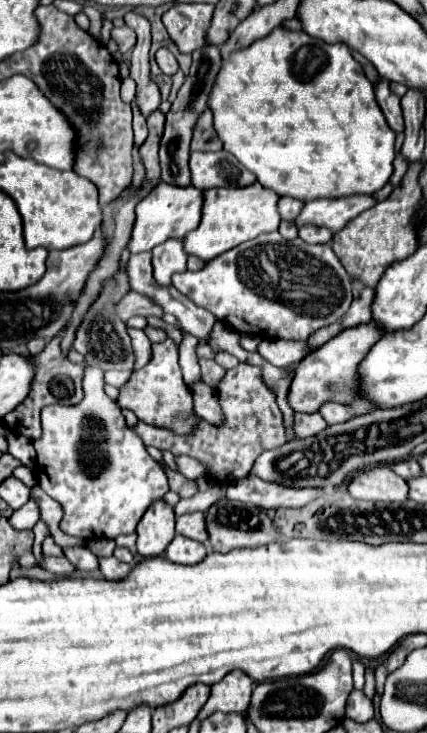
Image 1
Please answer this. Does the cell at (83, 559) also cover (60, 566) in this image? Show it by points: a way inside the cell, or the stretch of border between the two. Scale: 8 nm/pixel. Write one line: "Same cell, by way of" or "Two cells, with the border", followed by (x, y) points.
Two cells, with the border (64, 555), (76, 566), (77, 573)

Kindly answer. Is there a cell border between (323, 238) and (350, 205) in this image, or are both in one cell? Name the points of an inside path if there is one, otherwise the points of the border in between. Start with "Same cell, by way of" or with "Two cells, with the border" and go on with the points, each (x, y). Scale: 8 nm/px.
Two cells, with the border (299, 229), (301, 226), (312, 224), (326, 226), (329, 230), (331, 230), (331, 232), (334, 233)

